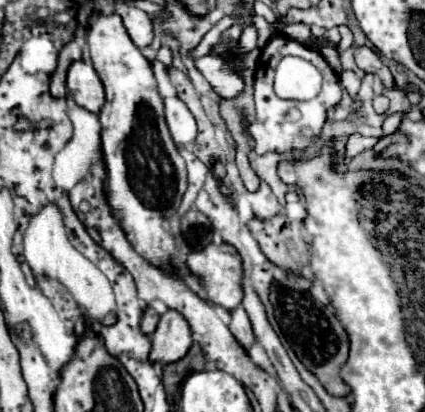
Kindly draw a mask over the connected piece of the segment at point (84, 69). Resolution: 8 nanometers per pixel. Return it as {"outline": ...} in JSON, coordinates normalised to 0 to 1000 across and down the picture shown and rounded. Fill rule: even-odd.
{"outline":[[[186,146],[167,155],[158,180],[158,218],[186,257],[219,277],[228,277],[233,257],[242,257],[242,204],[209,150]]]}

